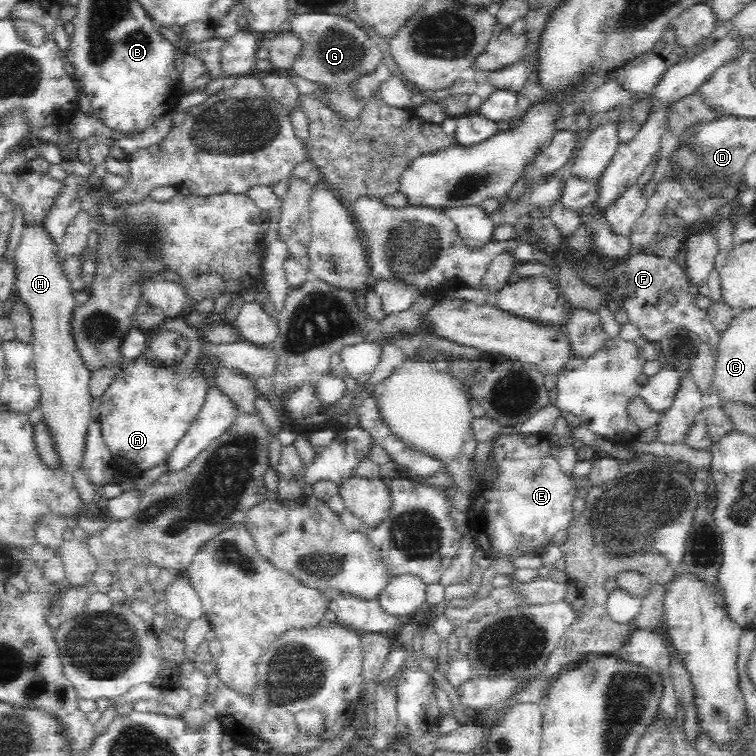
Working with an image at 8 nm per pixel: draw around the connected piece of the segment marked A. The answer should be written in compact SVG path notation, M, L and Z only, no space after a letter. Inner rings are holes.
M140 356L133 360L124 360L123 369L118 373L116 380L110 384L108 390L101 396L98 422L100 423L104 444L108 447L114 458L122 458L130 462L134 468L134 474L151 470L161 462L166 461L169 454L176 448L180 438L186 434L194 418L198 416L209 391L206 375L194 369L173 369L159 367Z

